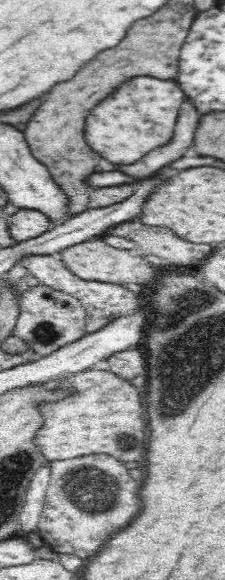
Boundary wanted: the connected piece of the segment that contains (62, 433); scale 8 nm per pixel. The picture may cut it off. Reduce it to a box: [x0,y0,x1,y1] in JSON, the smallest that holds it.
[35,369,145,462]

